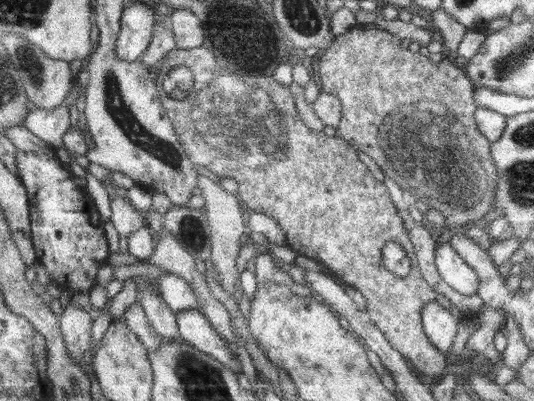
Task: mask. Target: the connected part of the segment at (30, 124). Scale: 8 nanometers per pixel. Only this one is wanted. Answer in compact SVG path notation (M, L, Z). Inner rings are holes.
M75 84L67 94L66 100L59 107L51 111L37 108L30 111L25 117L25 125L29 131L41 137L49 143L54 150L64 147L63 136L65 132L71 131L73 128L70 122L69 105L77 103L79 91L84 91L86 85Z

